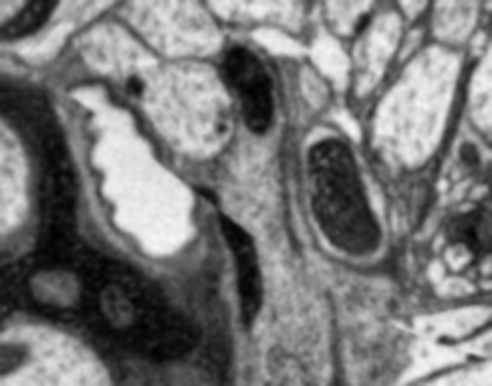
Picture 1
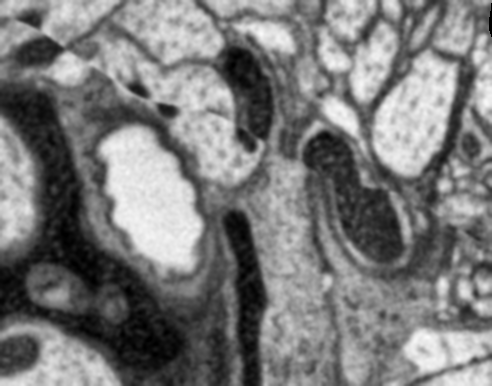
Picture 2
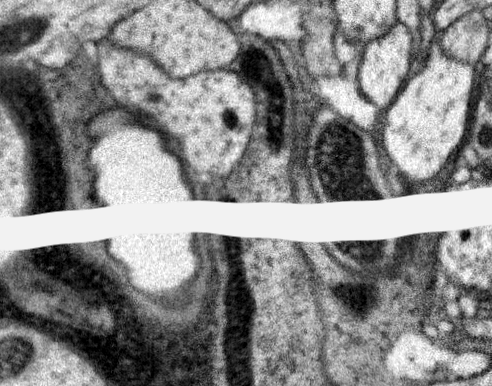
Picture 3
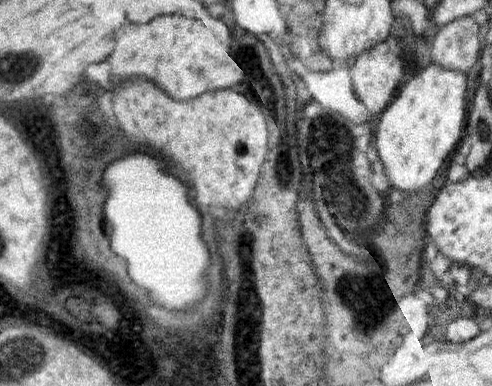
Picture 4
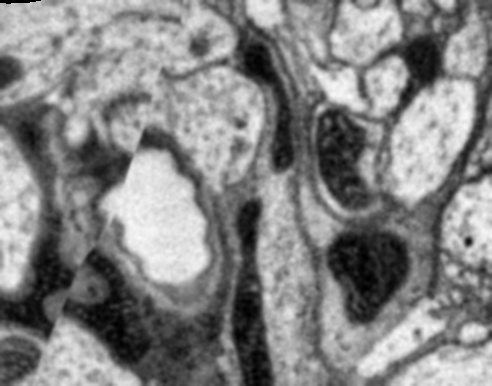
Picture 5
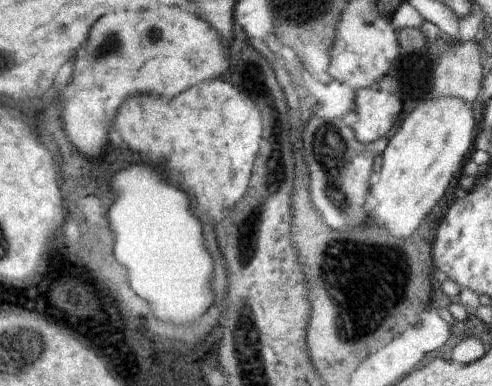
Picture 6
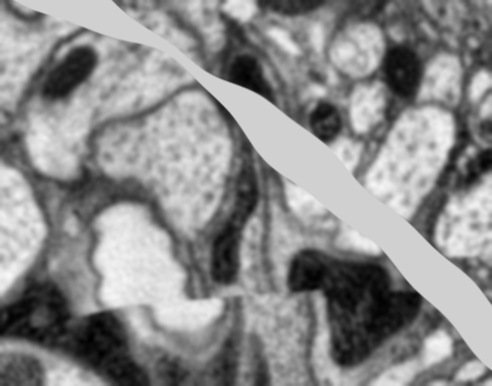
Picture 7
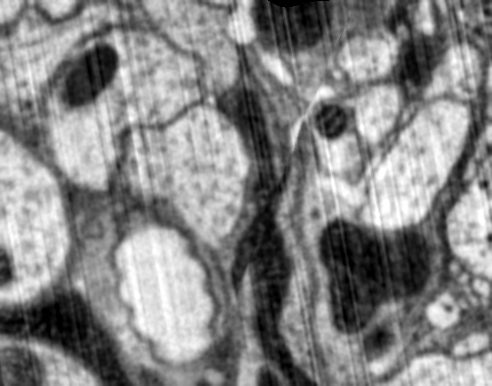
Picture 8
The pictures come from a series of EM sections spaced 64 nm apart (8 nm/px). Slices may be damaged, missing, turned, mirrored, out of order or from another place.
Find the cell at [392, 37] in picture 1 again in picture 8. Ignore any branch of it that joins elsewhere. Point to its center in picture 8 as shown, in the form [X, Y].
[379, 104]

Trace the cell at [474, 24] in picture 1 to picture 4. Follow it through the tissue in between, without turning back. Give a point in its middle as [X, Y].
[457, 45]

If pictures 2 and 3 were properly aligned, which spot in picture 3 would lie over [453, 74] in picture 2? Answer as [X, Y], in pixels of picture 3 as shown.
[467, 69]

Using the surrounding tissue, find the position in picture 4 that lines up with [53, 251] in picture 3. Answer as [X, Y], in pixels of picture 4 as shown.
[59, 249]

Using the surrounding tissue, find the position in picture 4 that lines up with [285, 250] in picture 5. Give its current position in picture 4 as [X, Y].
[287, 278]

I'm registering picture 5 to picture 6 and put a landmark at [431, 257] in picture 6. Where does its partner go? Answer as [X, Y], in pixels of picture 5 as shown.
[436, 243]

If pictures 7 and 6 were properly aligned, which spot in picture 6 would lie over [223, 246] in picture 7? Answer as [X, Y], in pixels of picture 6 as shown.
[250, 231]

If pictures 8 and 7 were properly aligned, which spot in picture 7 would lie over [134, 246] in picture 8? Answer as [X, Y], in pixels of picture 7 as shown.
[115, 241]

